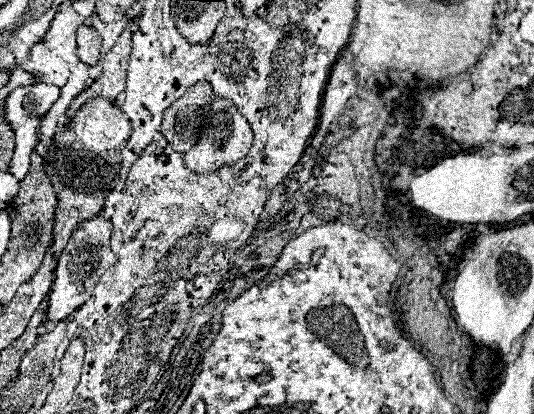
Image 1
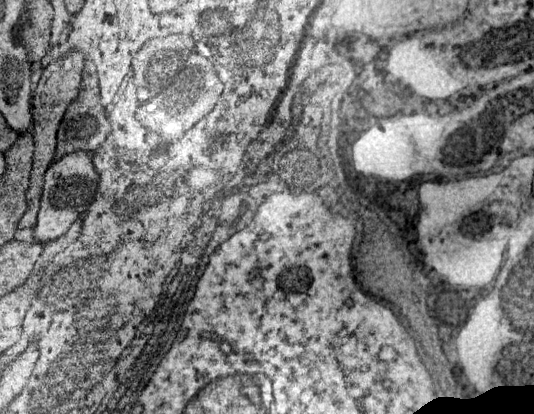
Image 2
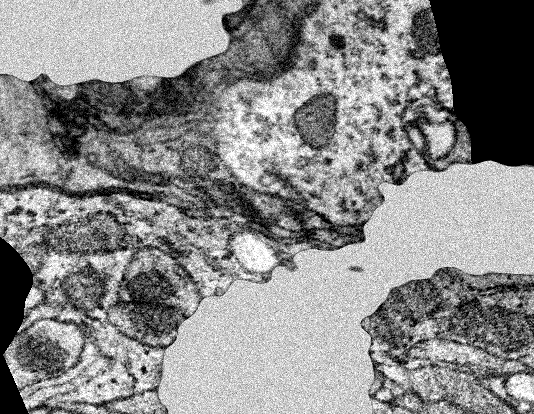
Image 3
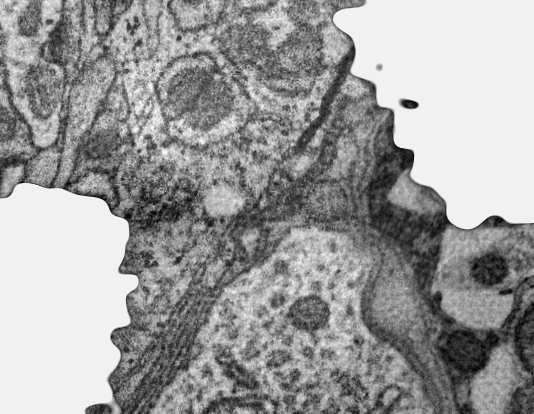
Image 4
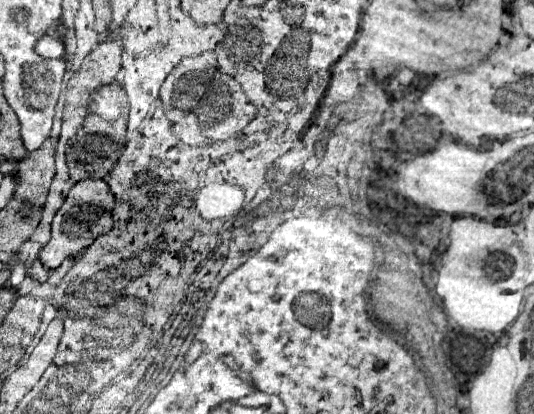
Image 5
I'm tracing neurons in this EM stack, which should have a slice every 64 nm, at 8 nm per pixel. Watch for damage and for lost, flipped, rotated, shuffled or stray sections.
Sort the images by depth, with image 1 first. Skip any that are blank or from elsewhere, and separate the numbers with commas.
1, 3, 5, 4, 2

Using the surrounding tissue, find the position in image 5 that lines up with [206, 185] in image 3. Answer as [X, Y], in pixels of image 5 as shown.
[298, 186]

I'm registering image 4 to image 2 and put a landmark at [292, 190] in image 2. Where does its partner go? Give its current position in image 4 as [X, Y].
[316, 228]

